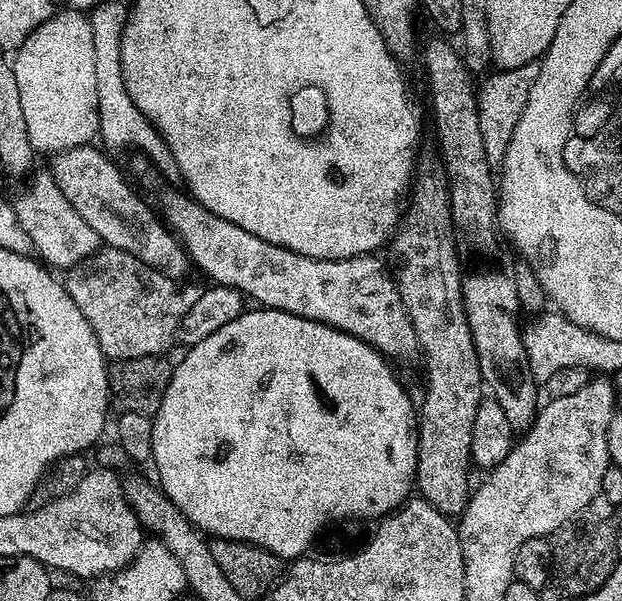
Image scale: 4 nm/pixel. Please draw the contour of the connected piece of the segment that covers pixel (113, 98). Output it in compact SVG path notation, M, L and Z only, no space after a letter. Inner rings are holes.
M116 38L116 54L114 56L100 56L96 54L96 96L98 97L98 133L101 141L106 141L110 146L135 146L138 150L143 150L148 157L154 161L154 166L166 178L179 177L178 165L168 148L168 144L163 140L161 134L151 122L132 104L132 96L124 88L122 79L122 57L120 48L122 38Z

